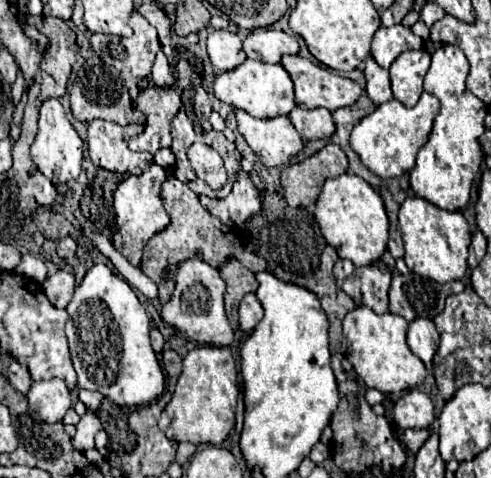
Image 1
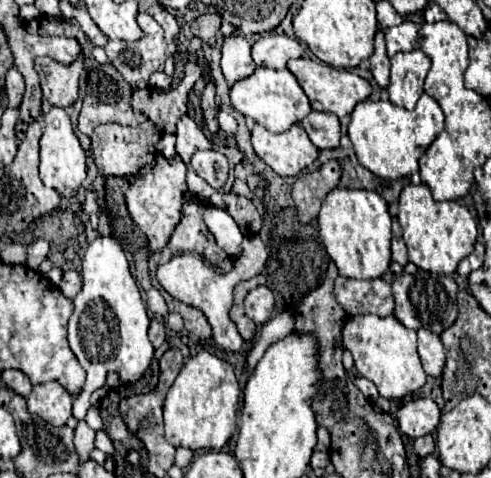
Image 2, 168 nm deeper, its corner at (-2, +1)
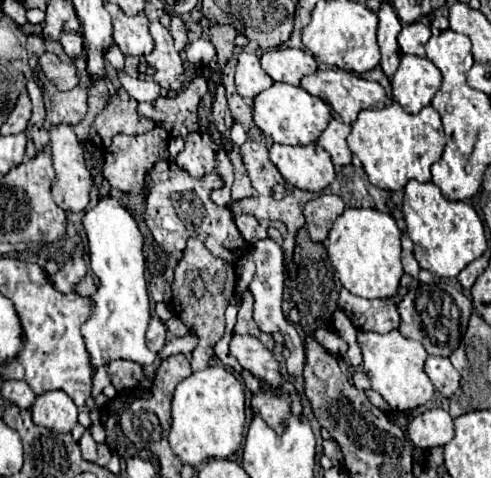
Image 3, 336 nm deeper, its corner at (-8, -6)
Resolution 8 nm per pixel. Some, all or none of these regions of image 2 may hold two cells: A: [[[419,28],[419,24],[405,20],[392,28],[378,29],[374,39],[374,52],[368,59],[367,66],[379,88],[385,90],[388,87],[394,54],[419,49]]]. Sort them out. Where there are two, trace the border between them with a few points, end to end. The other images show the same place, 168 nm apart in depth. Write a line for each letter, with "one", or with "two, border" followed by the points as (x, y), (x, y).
A: two, border (383, 30), (386, 54), (390, 59)

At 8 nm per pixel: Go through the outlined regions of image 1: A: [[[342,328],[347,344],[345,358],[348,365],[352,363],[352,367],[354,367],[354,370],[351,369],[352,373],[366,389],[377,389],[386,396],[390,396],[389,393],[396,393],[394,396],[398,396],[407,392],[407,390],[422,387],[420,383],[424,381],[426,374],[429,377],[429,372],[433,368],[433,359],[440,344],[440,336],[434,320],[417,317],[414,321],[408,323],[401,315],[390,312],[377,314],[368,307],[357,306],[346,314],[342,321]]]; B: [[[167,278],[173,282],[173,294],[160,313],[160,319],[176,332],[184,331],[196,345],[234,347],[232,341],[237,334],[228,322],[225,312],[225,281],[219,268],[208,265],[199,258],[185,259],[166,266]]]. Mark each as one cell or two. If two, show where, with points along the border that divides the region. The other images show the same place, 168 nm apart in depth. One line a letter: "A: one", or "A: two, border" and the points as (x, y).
A: two, border (409, 323), (406, 332), (406, 341), (409, 349), (429, 371)
B: one

